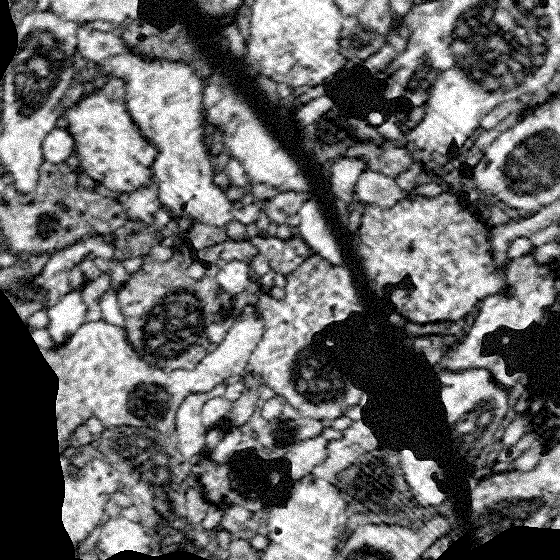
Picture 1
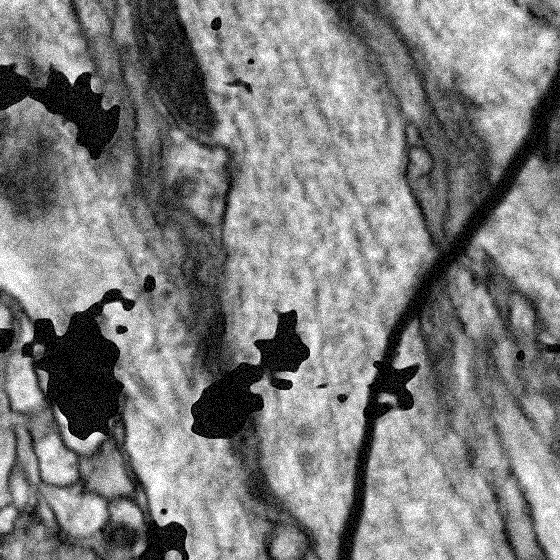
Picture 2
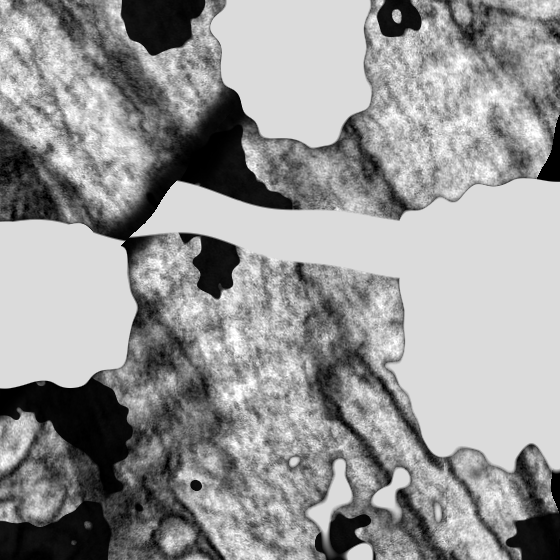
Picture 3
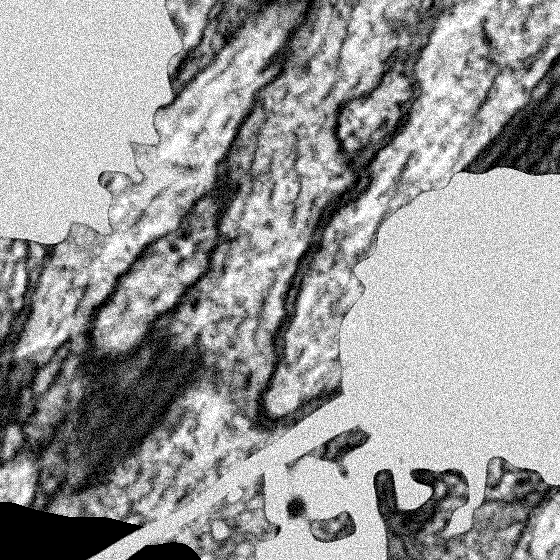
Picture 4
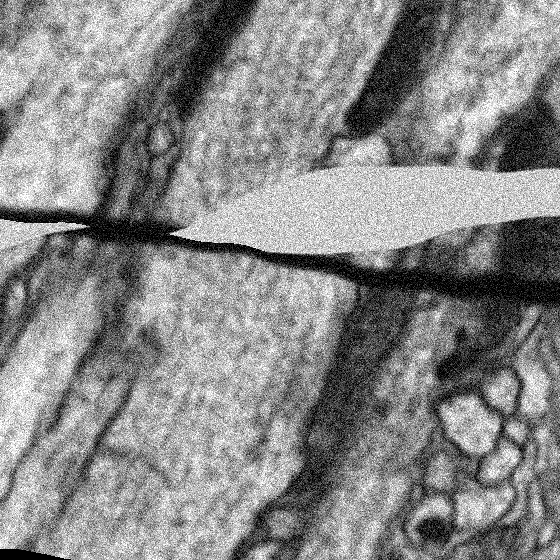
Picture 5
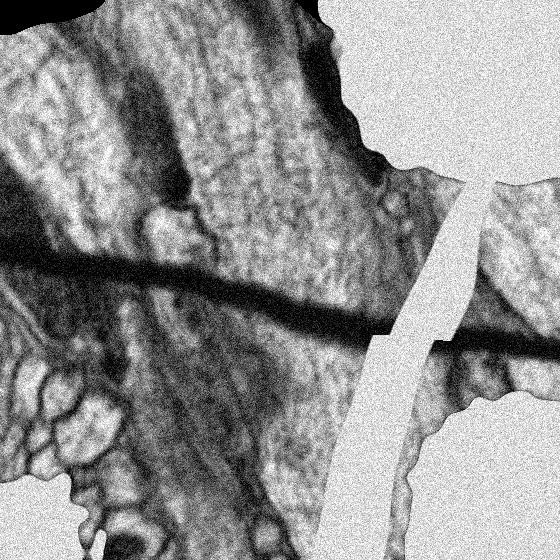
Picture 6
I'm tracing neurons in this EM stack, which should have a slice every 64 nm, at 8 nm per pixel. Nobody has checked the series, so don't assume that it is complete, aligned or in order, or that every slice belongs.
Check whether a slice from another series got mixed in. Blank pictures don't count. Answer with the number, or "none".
1

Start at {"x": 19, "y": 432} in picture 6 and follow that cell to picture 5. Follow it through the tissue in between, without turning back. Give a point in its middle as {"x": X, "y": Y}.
{"x": 545, "y": 437}

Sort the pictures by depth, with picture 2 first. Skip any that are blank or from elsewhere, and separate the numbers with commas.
2, 5, 6, 3, 4

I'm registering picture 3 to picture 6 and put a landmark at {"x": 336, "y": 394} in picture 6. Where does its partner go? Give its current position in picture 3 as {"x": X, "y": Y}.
{"x": 260, "y": 427}

